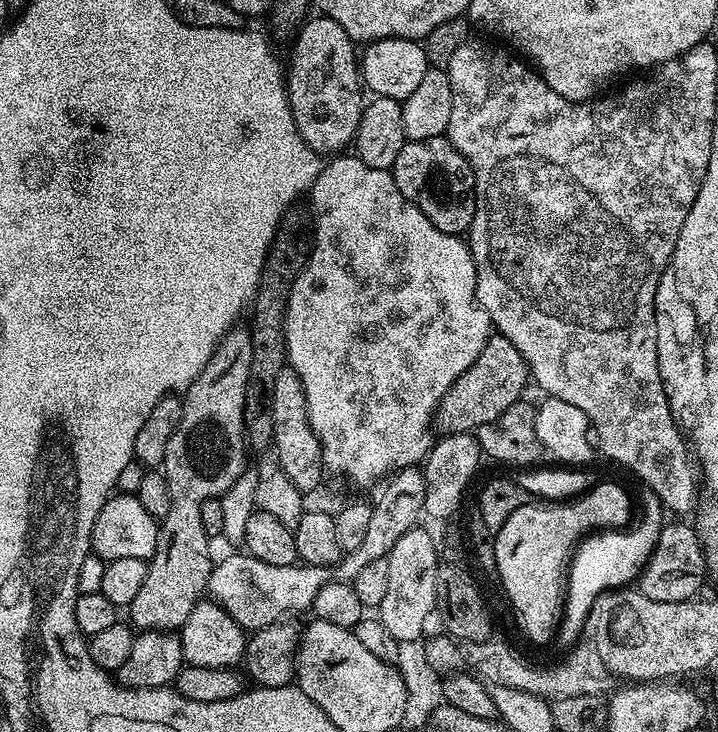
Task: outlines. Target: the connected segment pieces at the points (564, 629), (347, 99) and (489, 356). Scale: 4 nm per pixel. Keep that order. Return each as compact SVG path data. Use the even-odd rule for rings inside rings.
M645 487L640 496L644 503L644 517L637 528L627 530L600 530L589 535L577 548L572 557L572 567L568 573L568 590L564 606L564 618L558 629L558 640L565 646L571 646L580 639L580 632L587 620L590 609L599 601L608 589L623 589L637 579L648 562L648 555L654 550L656 539L662 527L660 512L662 505L654 490Z
M323 14L314 16L299 25L300 33L292 44L292 65L286 68L288 103L292 106L296 129L305 144L313 152L336 154L347 149L344 147L347 144L349 147L356 139L364 114L366 92L362 87L358 48L352 36L346 34L334 18Z
M499 334L489 335L488 341L486 342L486 346L482 346L482 354L478 354L478 358L474 361L473 364L467 368L465 372L462 373L457 380L452 382L450 386L450 390L446 390L446 394L442 399L440 399L440 405L436 407L436 411L434 413L434 424L438 429L441 428L441 433L451 434L453 432L466 432L469 434L475 433L480 429L484 424L489 424L490 422L494 422L498 417L501 416L506 410L510 410L510 406L514 406L515 404L521 403L522 397L520 396L524 392L524 387L530 384L530 373L528 371L528 363L522 358L522 354L518 350L518 346L514 346L514 342L510 342L510 338L506 338L505 336Z

